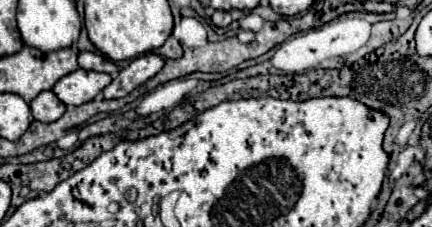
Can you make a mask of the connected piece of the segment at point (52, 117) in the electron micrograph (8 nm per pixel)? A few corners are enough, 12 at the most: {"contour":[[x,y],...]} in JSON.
{"contour":[[52,90],[40,92],[30,102],[32,116],[56,122],[64,114]]}

